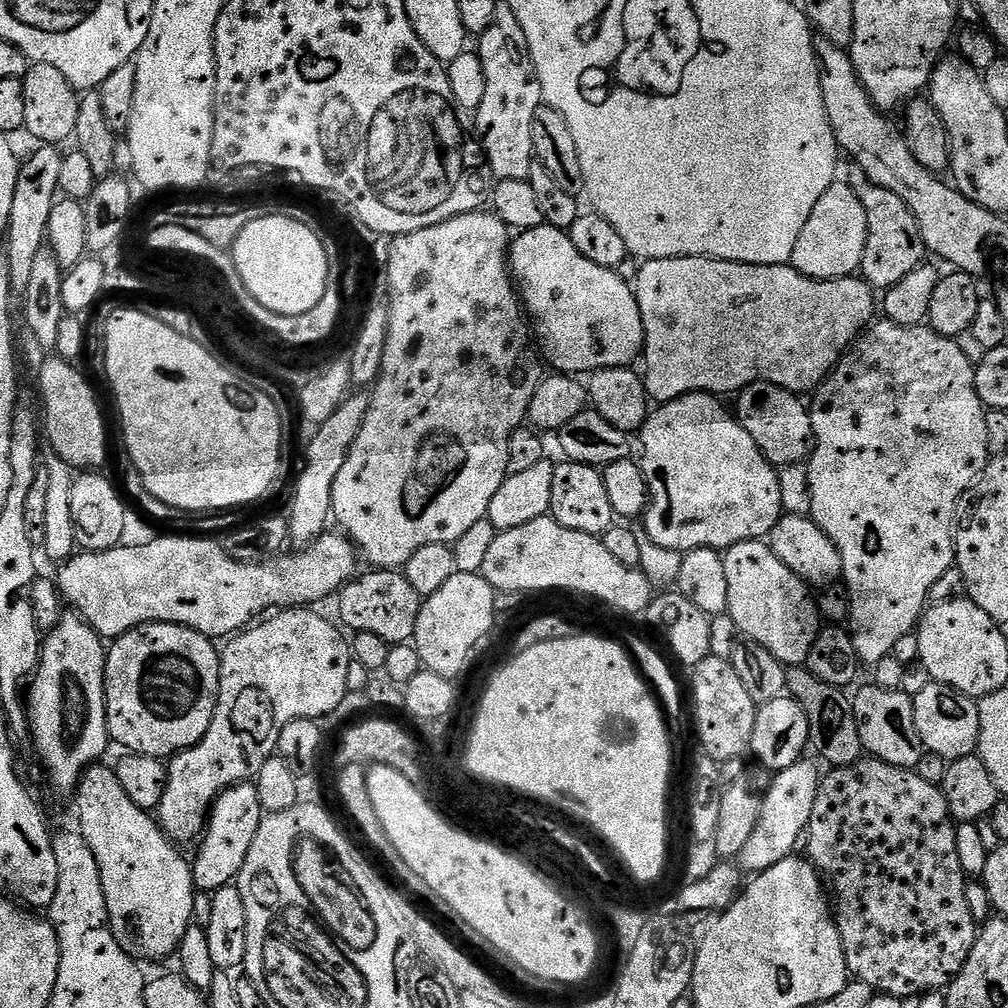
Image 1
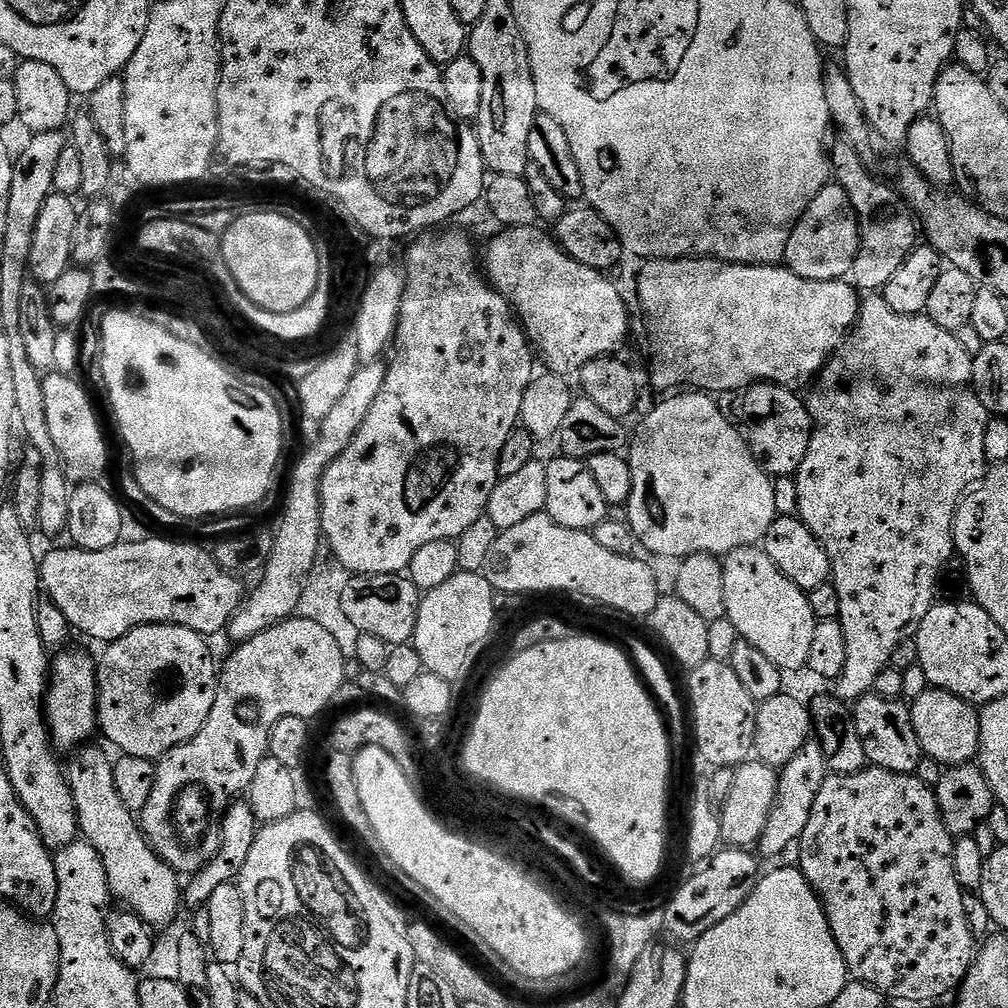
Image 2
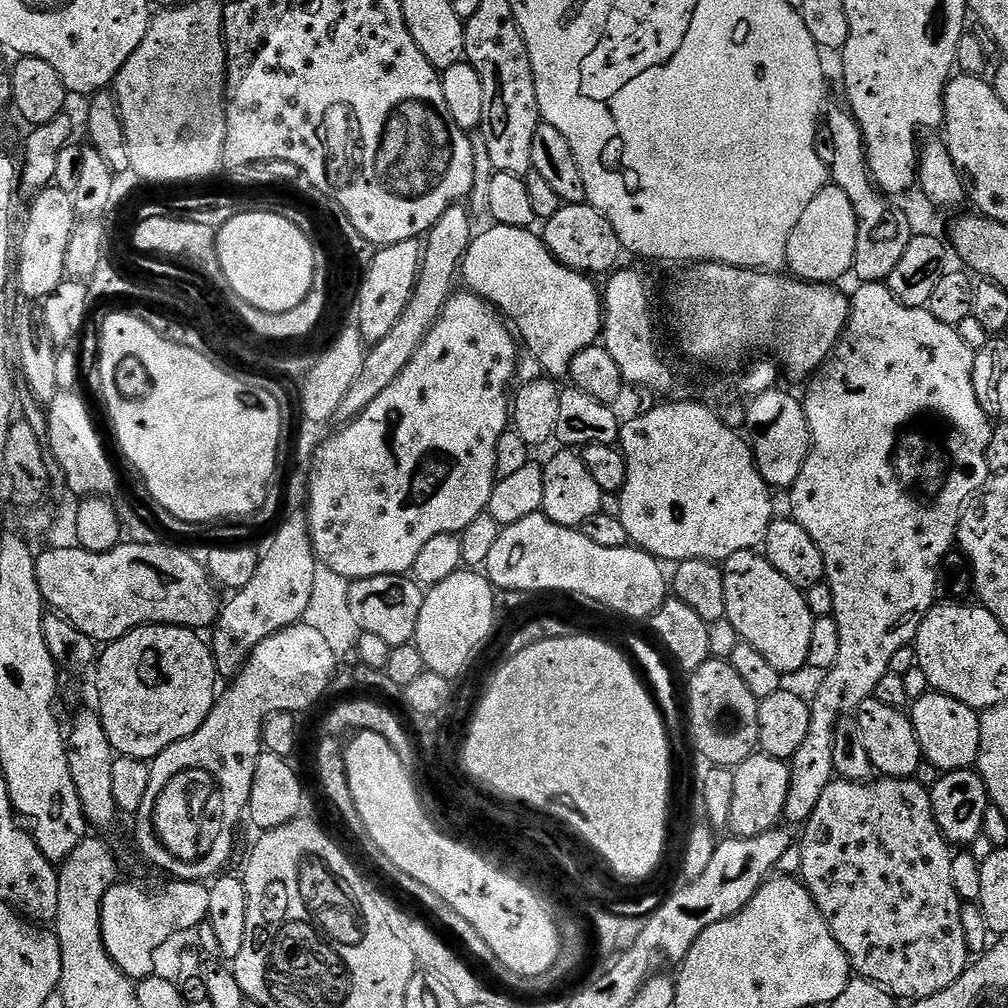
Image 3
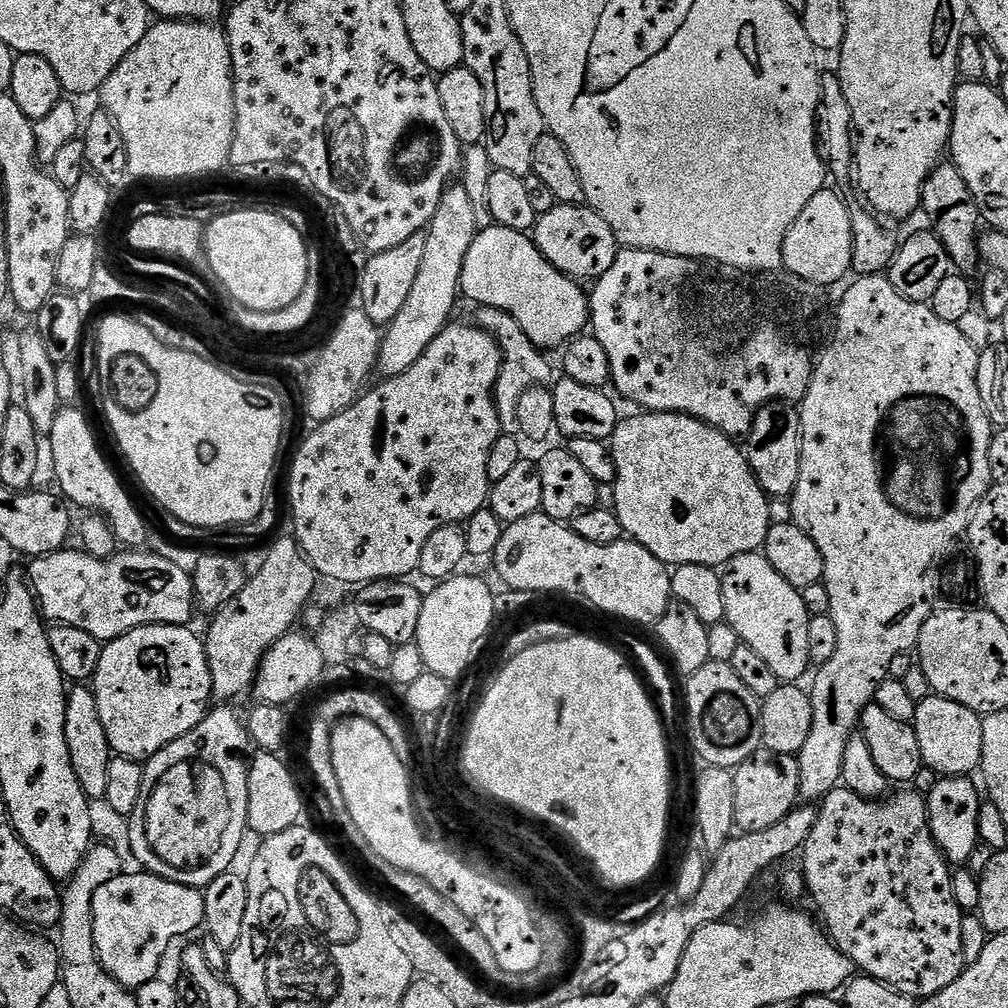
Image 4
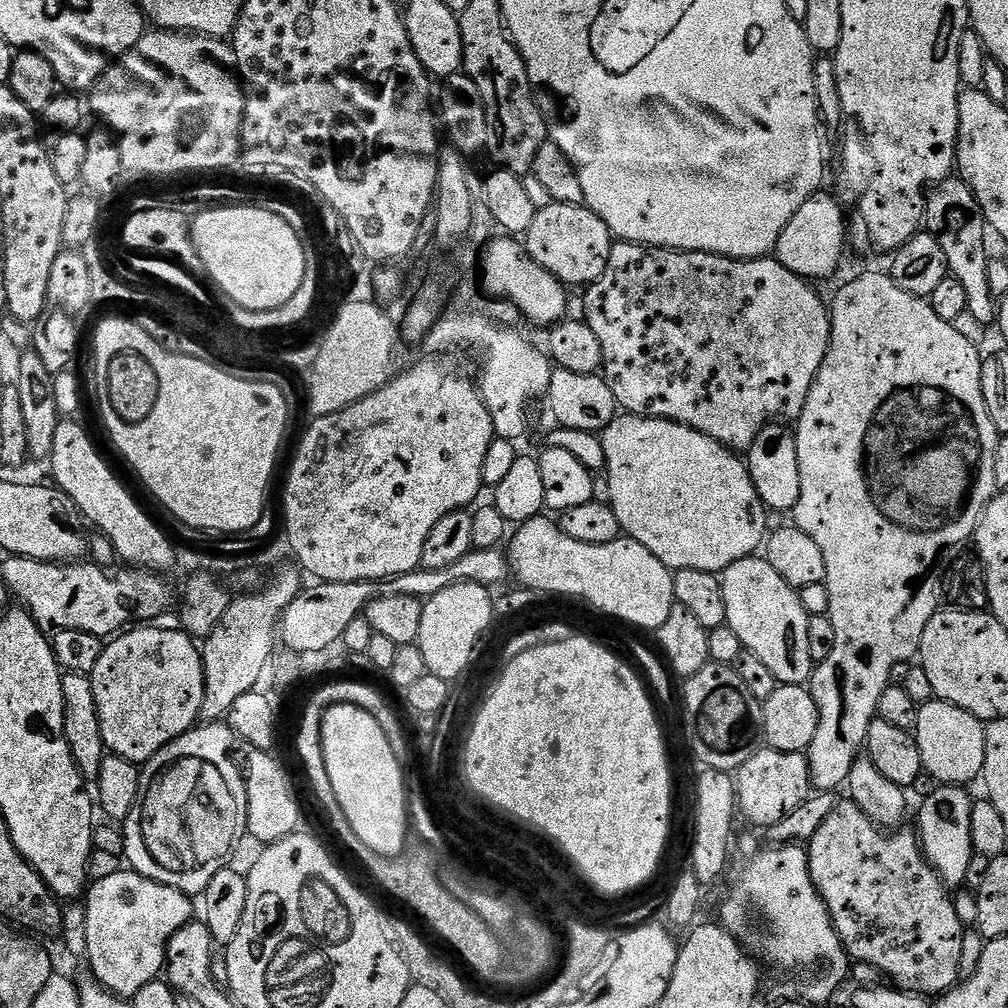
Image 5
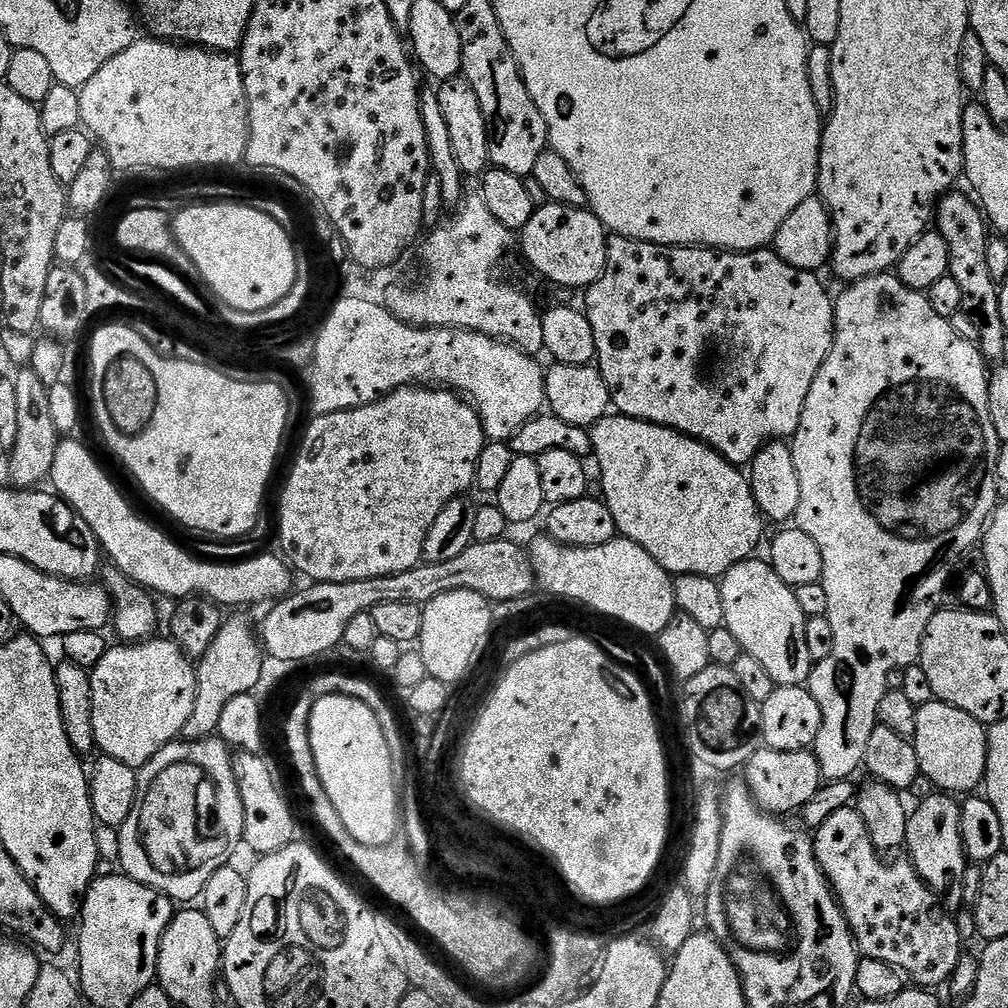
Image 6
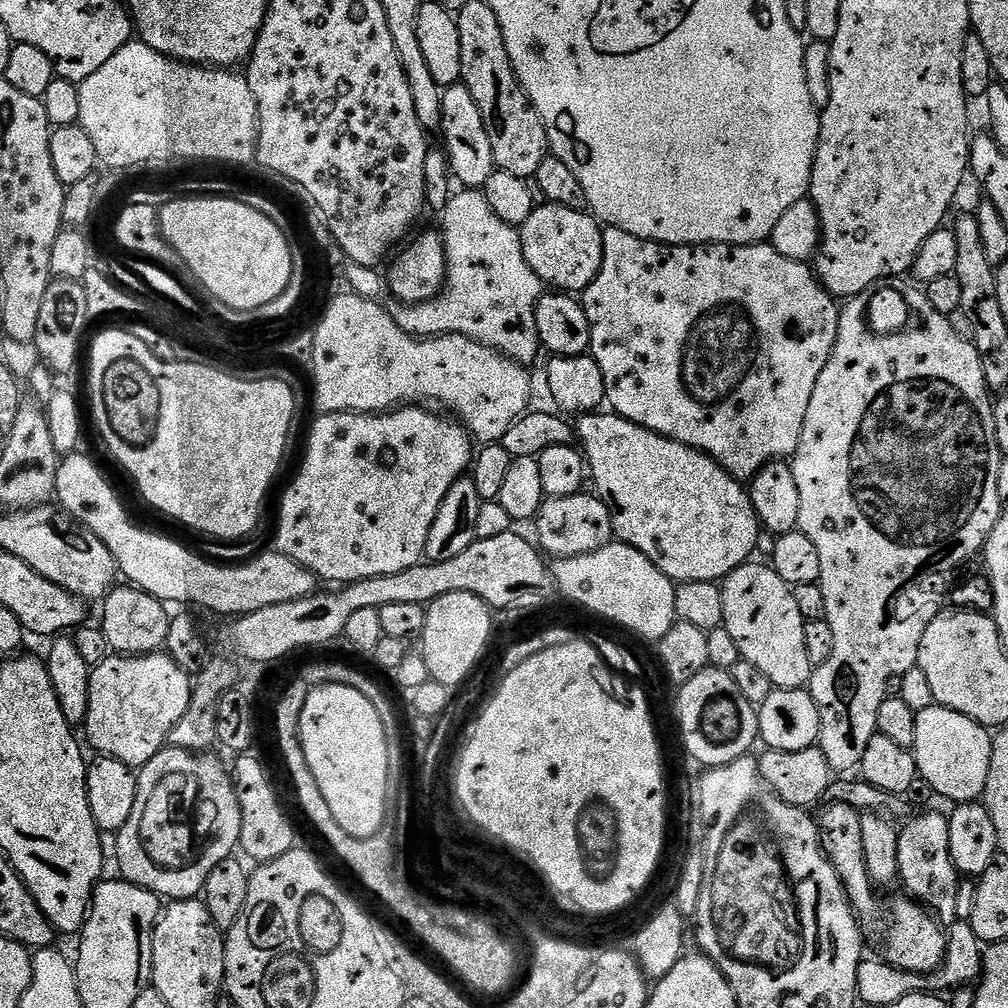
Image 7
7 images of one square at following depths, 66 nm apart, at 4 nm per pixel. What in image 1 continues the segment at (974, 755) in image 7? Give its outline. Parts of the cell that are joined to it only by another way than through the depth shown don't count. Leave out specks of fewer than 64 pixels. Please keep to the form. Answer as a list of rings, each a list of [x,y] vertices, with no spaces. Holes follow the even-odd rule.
[[[933,682],[912,697],[914,722],[927,751],[938,754],[946,761],[966,758],[977,751],[980,742],[980,706],[973,697],[962,694],[945,684]]]

